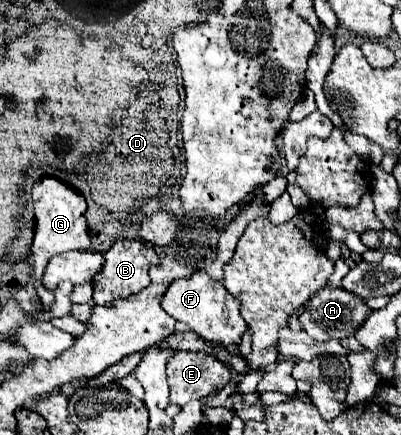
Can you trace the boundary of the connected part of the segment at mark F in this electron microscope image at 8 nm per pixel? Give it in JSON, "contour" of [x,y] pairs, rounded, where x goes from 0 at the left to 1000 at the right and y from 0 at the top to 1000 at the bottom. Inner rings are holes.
{"contour":[[[511,623],[481,628],[471,641],[441,641],[426,651],[406,683],[406,710],[441,738],[461,743],[476,761],[501,770],[521,789],[541,789],[551,798],[596,793],[606,766],[621,761],[611,733],[596,720],[601,692],[566,674],[551,646],[526,641]]]}

